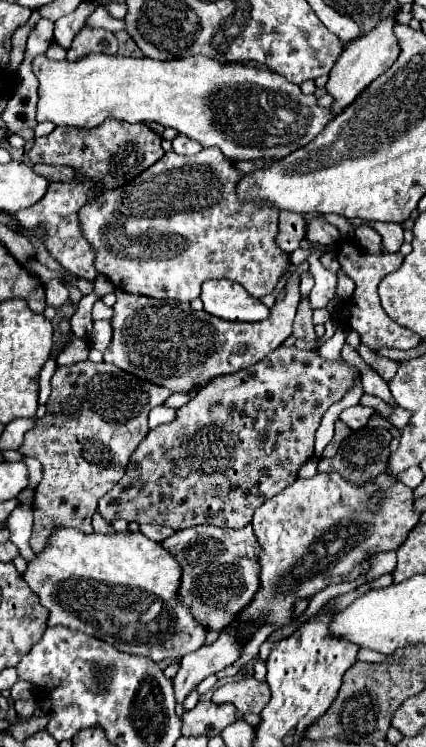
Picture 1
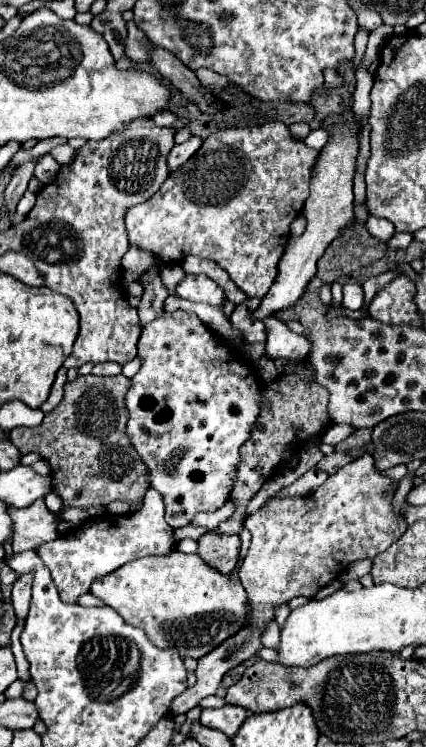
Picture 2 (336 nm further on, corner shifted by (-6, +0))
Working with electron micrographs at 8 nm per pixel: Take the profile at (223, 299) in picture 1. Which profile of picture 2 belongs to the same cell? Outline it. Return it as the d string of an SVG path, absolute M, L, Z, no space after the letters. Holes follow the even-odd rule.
M186 275L178 285L178 295L192 303L206 303L212 307L222 307L226 301L224 289L206 275Z

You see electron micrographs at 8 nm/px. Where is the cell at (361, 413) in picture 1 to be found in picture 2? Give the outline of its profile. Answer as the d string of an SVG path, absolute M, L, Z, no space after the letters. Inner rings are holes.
M332 423L328 429L328 433L322 435L322 443L328 445L338 445L340 441L344 441L348 435L352 435L356 431L354 425L342 425L342 423Z

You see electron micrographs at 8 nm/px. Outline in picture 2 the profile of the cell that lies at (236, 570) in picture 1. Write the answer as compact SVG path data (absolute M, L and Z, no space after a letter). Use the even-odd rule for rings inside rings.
M208 531L198 539L198 551L200 559L214 567L216 571L228 575L240 553L240 537L238 535L222 535L218 531Z

